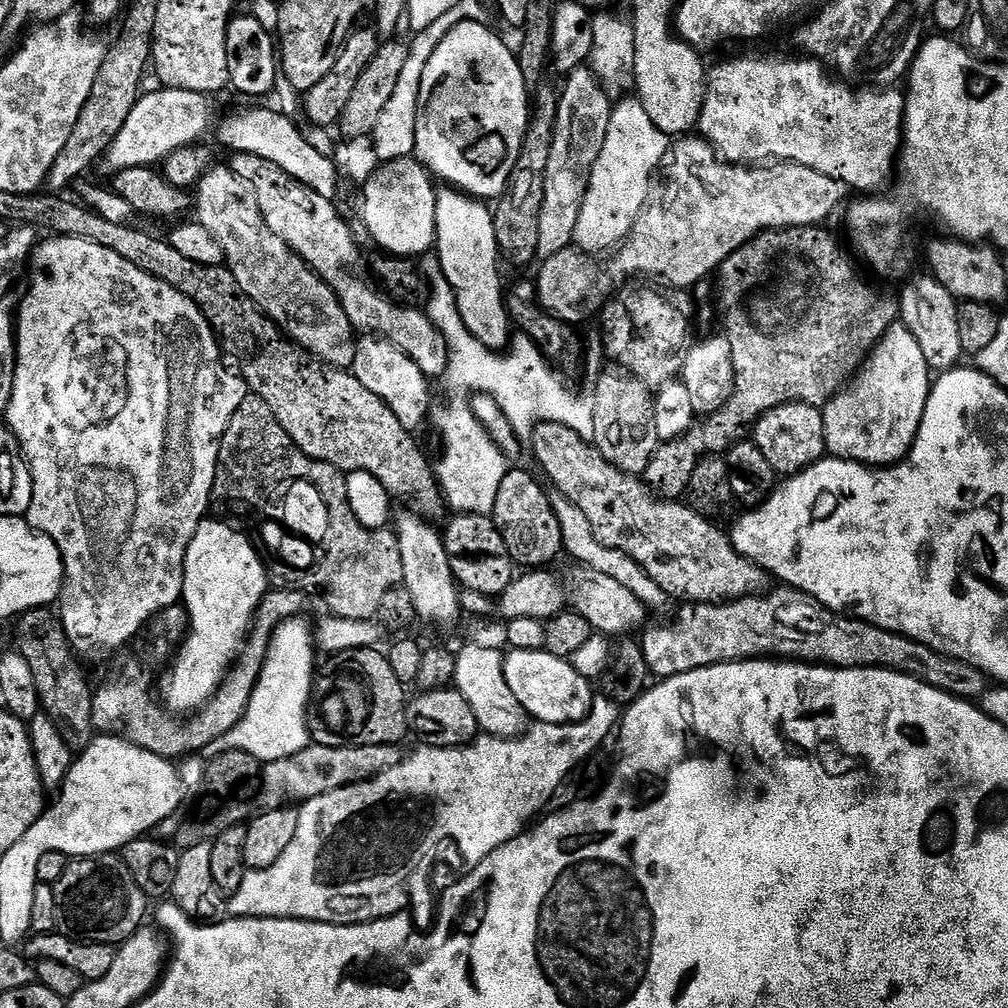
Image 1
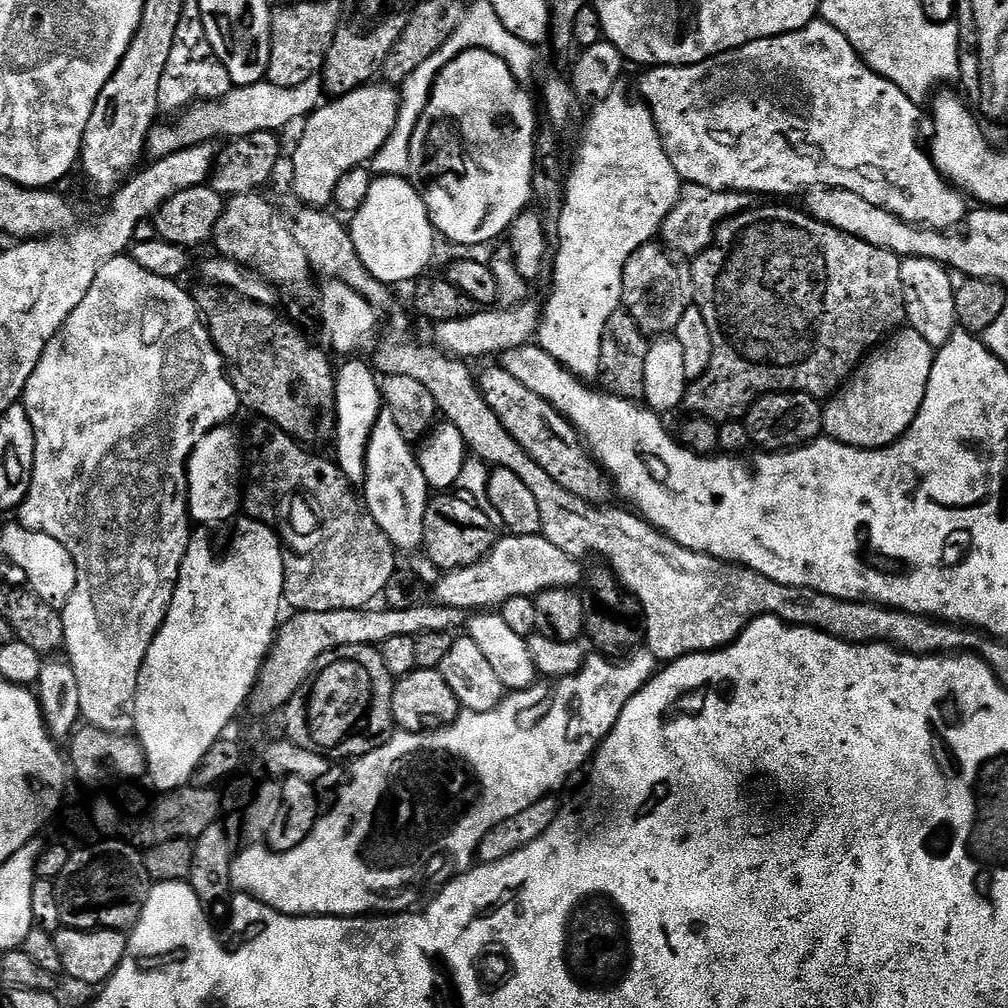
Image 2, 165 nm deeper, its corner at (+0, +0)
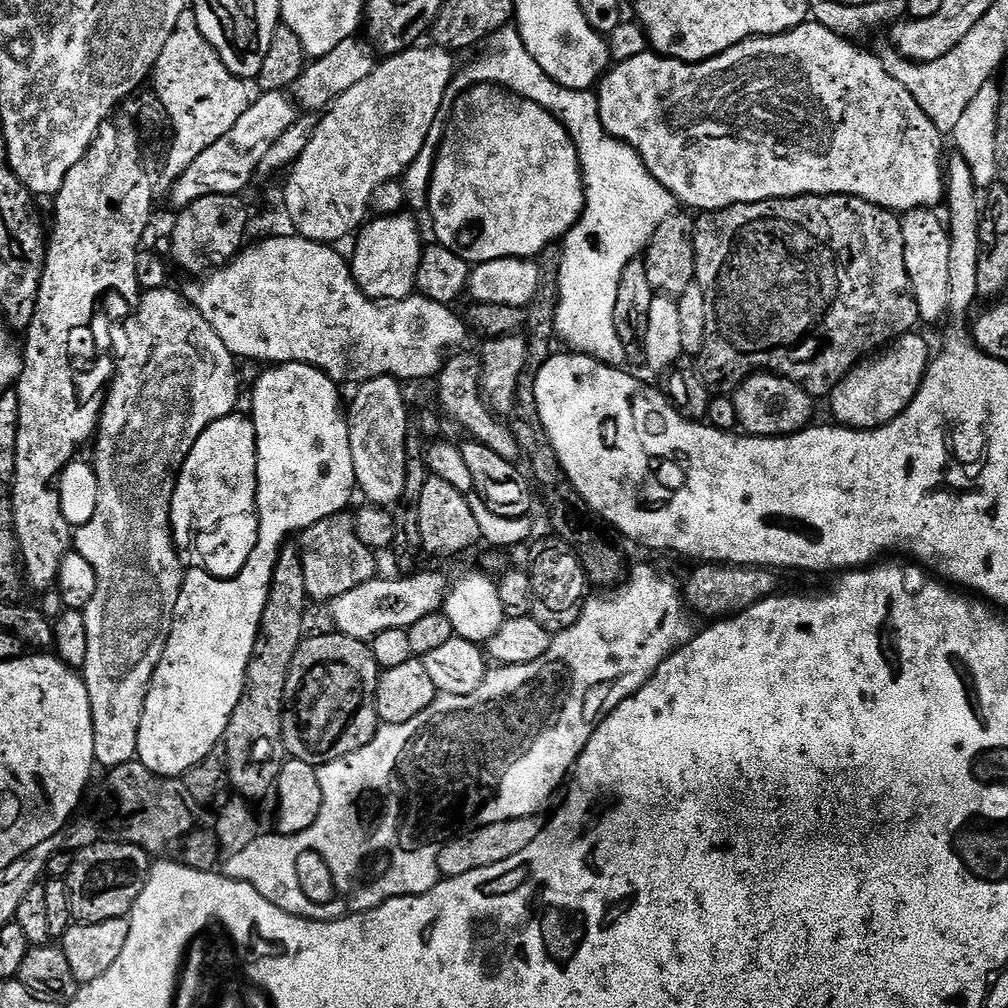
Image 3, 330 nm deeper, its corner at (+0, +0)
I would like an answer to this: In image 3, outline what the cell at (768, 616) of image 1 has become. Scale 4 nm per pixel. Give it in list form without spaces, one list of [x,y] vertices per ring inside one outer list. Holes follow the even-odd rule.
[[[704,562],[696,568],[688,576],[688,581],[683,581],[682,595],[686,601],[687,607],[691,609],[697,617],[700,616],[716,616],[712,618],[731,618],[744,612],[750,606],[754,606],[758,602],[762,602],[768,596],[777,595],[775,571],[768,568],[757,568],[755,566],[725,566],[715,562]]]

